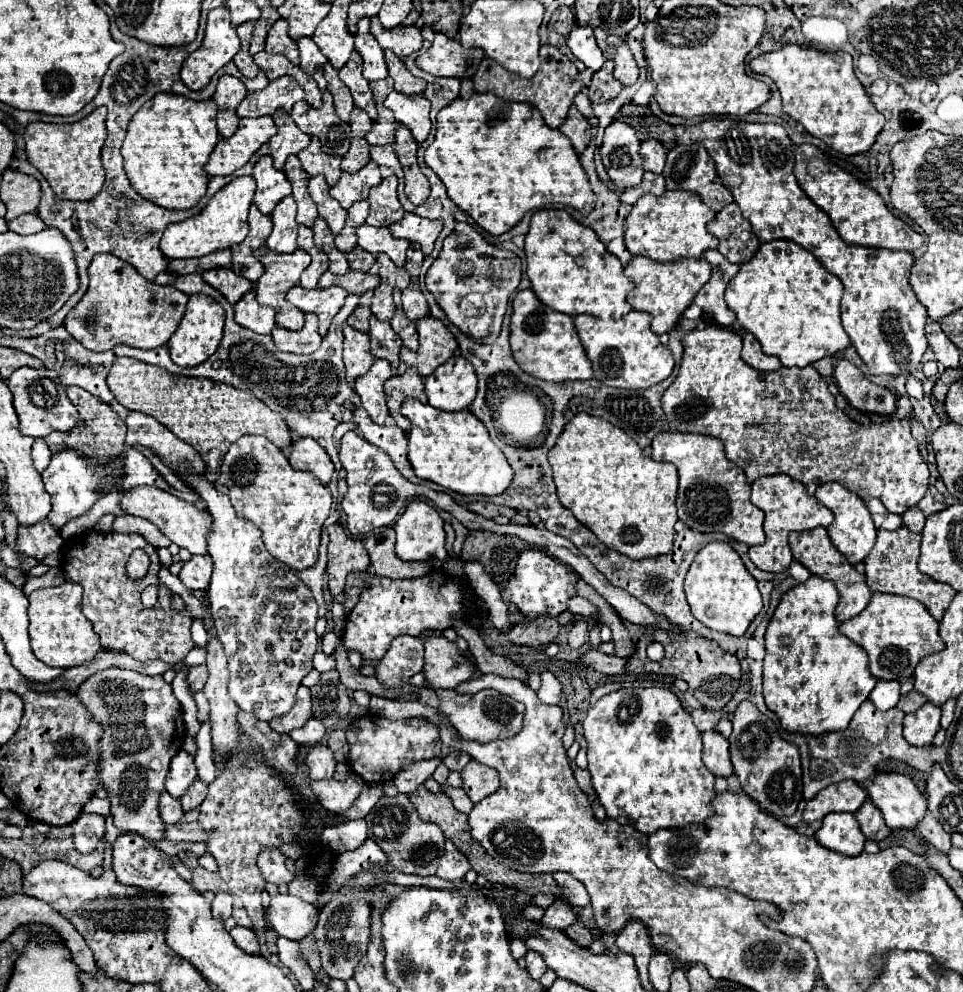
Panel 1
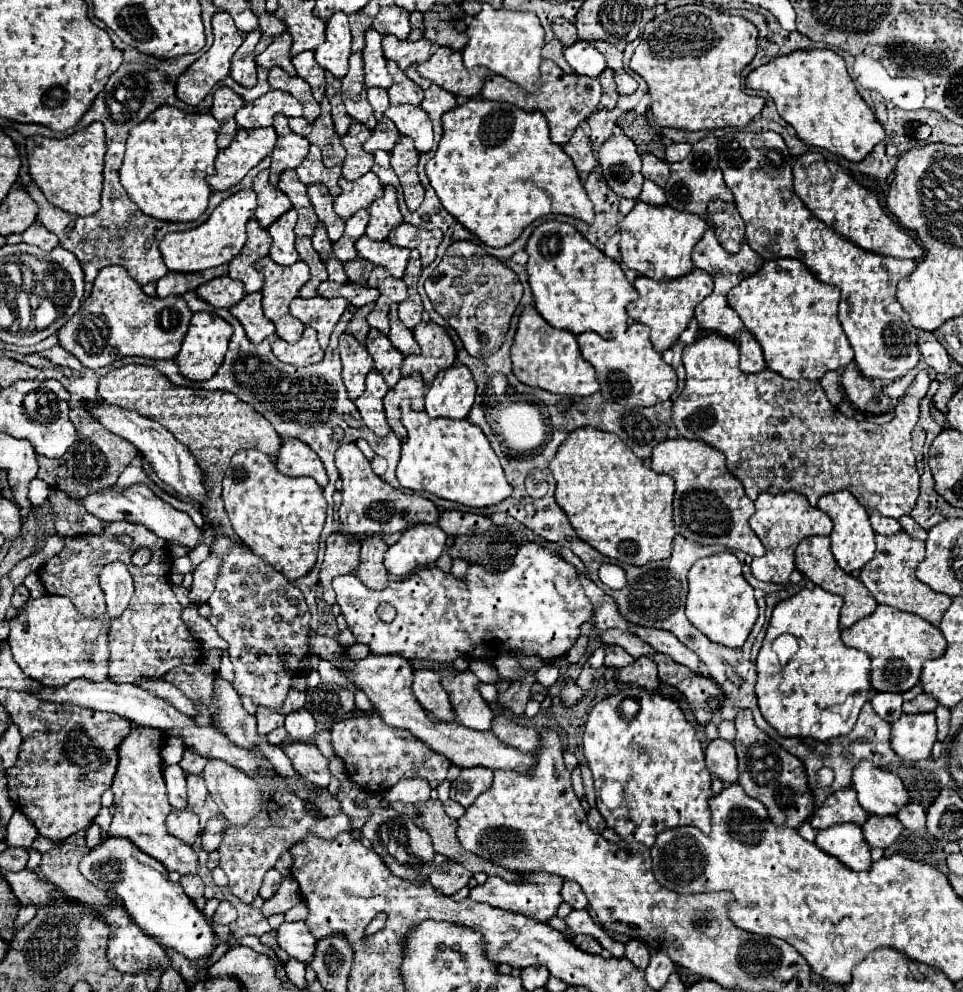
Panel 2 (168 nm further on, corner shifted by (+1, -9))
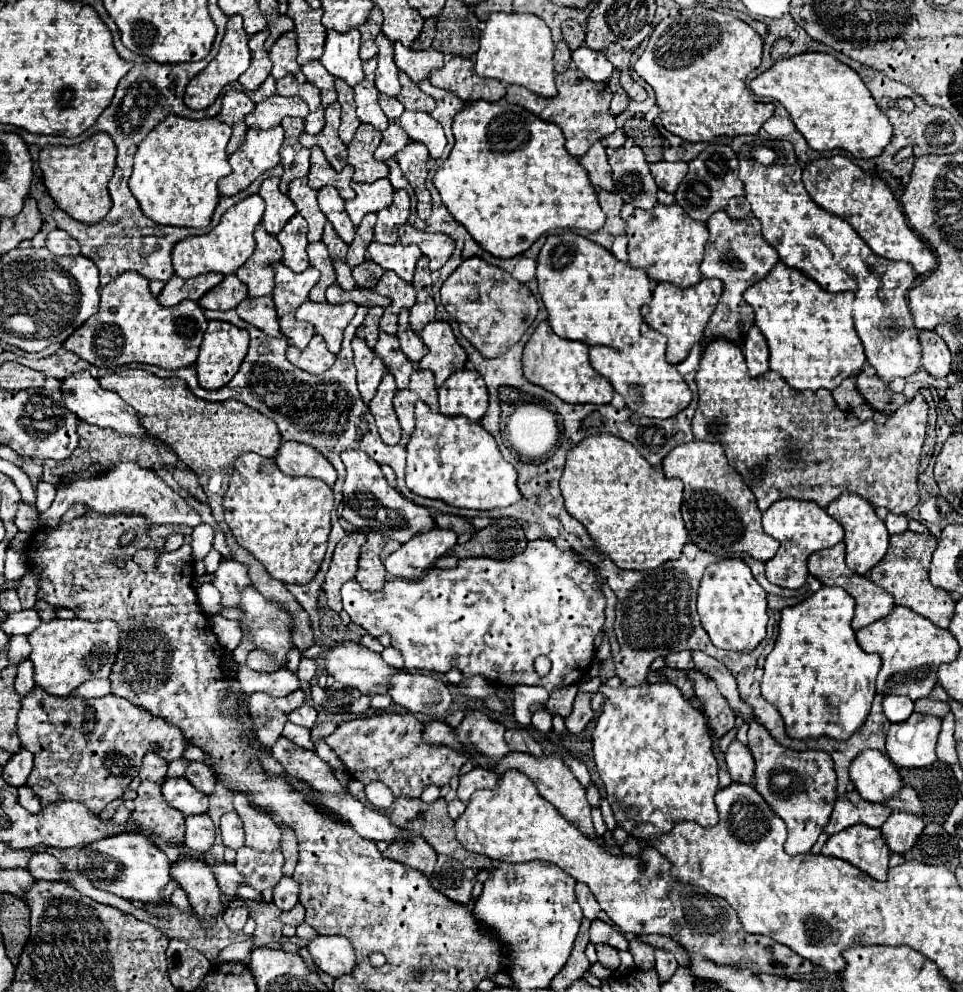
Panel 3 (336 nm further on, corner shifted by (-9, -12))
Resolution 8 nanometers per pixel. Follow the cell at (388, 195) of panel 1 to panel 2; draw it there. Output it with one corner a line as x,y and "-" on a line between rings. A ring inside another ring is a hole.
390,185
384,187
384,197
376,199
368,211
370,211
370,223
366,227
366,235
374,241
384,241
390,229
402,223
402,215
396,201
396,189

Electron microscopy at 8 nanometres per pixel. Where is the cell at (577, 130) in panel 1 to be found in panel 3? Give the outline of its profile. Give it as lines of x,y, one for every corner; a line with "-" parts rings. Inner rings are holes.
594,142
590,146
590,150
584,156
578,158
578,162
586,168
594,188
598,188
598,190
614,190
612,170
610,170
606,152
604,152
604,146
600,142

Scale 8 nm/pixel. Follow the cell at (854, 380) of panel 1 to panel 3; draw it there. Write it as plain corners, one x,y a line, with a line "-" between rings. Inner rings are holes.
868,362
864,364
862,372
856,376
856,388
862,394
862,398
870,404
872,410
884,414
894,414
906,402
904,394
892,392
888,384
876,376
876,370

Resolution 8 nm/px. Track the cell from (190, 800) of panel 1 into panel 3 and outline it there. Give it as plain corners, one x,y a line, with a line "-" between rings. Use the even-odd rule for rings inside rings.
190,762
190,766
186,768
186,774
184,774
202,794
206,794
206,796
210,796
210,794
214,794
214,790
216,790
216,774
208,768
208,766
204,766
204,764
200,764
200,762

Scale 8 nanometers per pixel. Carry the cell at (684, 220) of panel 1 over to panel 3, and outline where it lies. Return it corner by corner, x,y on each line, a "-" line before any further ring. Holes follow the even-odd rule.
656,204
650,210
634,210
626,222
626,236
630,256
628,264
632,268
644,270
650,280
670,282
678,288
690,288
702,278
698,266
708,240
708,228
702,222
694,222
678,204

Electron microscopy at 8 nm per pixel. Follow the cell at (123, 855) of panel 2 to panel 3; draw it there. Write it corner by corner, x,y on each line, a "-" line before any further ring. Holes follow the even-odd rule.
138,832
108,836
84,846
78,854
78,868
82,876
86,876
92,886
100,890
112,892
126,900
140,900
152,906
166,904
164,888
170,882
170,860
158,846
148,842

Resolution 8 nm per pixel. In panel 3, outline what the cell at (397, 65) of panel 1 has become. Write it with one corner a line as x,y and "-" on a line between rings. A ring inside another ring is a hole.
400,72
400,84
402,84
402,92
396,96
406,110
422,110
422,112
432,112
436,102
432,96
424,94
418,84
414,84
404,72

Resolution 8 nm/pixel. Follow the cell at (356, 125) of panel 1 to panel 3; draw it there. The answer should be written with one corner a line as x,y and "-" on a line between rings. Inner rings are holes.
360,124
348,144
348,164
354,166
354,182
376,182
388,176
388,166
374,158
382,132
370,124

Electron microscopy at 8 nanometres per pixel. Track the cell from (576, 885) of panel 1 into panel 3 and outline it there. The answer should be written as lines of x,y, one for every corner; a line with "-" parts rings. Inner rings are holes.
580,882
576,884
576,898
578,898
578,904
580,904
584,916
588,920
594,920
598,916
598,912
600,912
600,906
598,906
594,894
590,892
590,888
586,884
580,884

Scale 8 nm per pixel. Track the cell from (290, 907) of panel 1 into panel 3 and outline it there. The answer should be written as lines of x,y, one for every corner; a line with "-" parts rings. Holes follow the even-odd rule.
314,936
306,950
318,968
330,976
350,974
354,968
354,950
342,936

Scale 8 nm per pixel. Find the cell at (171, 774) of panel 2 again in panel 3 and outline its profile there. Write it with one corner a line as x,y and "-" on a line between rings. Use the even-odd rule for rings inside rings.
166,778
162,786
162,794
166,802
174,808
178,808
182,814
204,814
208,808
208,798
198,792
186,778

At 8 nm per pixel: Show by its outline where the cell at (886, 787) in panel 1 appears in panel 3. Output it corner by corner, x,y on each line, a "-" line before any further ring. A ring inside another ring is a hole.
878,750
862,752
850,764
850,778
858,794
876,804
886,804
904,788
904,780
900,778
896,766

